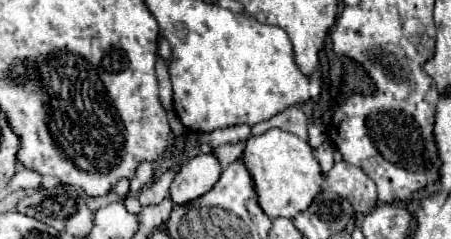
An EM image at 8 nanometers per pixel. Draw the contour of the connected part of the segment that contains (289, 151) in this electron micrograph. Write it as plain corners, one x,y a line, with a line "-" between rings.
273,128
261,136
249,138
243,152
243,162
255,180
259,206
269,218
295,218
307,210
313,198
321,192
323,174
313,156
313,148
291,132

